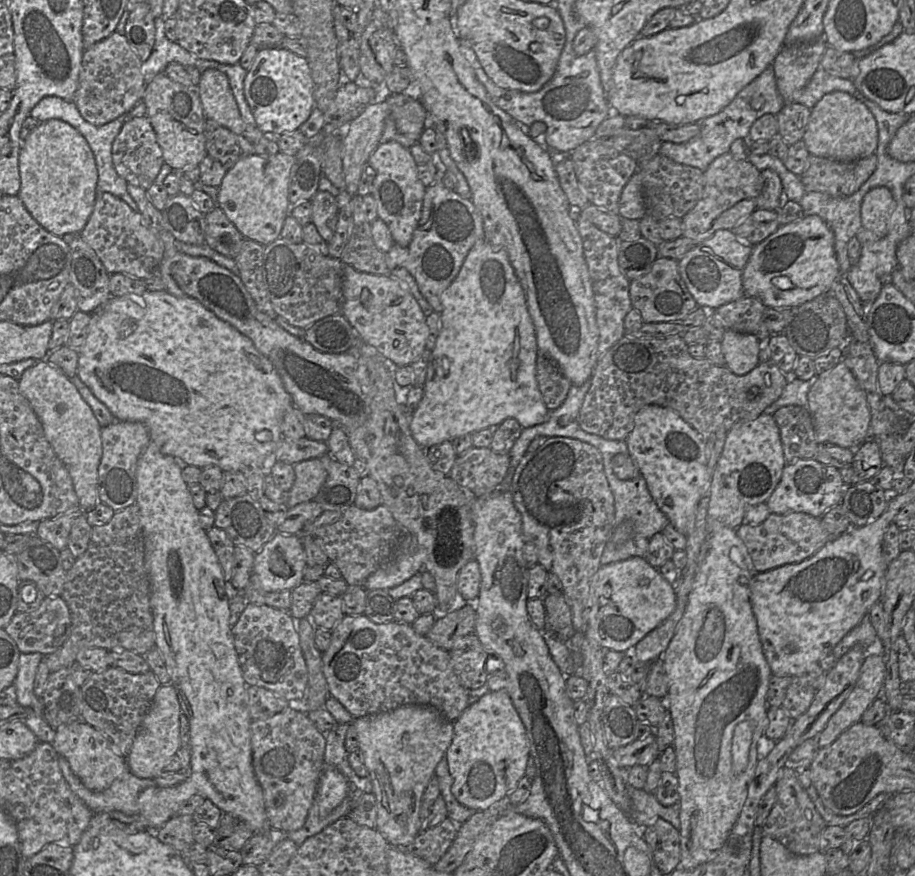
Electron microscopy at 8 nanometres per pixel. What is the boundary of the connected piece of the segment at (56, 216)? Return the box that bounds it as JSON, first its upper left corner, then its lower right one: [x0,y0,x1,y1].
[18,119,98,236]

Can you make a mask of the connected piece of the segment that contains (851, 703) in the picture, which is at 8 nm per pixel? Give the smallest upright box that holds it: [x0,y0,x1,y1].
[818,654,884,748]

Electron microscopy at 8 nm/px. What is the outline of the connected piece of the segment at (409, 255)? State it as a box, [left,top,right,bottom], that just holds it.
[386,142,485,313]

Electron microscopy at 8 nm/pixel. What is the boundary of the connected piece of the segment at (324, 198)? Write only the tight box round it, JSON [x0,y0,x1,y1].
[311,190,339,243]

